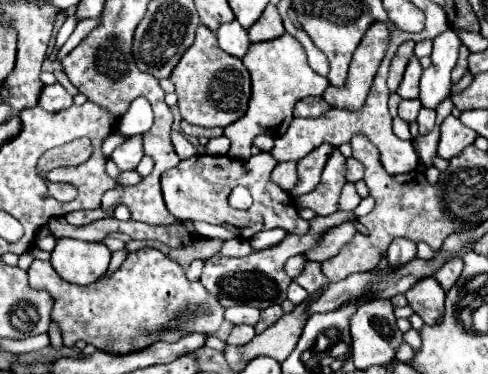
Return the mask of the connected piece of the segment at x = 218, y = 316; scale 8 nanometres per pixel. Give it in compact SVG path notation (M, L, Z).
M140 249L128 253L126 261L108 279L98 279L86 287L64 281L52 269L50 261L32 261L28 269L28 285L32 289L44 289L54 299L52 321L58 323L66 347L74 347L76 341L86 341L88 345L94 345L104 353L128 355L134 351L142 351L154 345L156 341L174 343L188 333L212 335L220 329L224 321L224 307L216 301L216 297L210 291L206 291L204 285L200 285L200 281L188 281L184 269L156 249Z

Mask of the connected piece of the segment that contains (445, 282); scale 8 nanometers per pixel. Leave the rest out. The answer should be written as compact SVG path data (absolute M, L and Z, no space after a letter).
M450 259L450 261L446 261L436 273L434 273L434 279L442 285L442 289L444 291L448 291L454 283L456 283L456 279L460 277L460 273L462 273L462 259Z

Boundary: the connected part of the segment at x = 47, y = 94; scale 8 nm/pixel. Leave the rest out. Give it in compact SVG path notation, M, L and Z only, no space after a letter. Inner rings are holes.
M54 83L54 85L42 87L40 97L38 97L38 105L44 111L58 113L58 111L62 111L62 109L66 109L66 107L72 105L72 97L66 93L66 89L60 83Z

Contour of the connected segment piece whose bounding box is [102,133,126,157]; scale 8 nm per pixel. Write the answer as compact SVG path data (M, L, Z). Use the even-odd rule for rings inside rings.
M112 133L108 139L104 139L104 143L102 143L102 151L104 151L104 155L108 157L120 143L124 143L124 139L126 139L126 137L122 137L122 135L118 135L118 133Z

